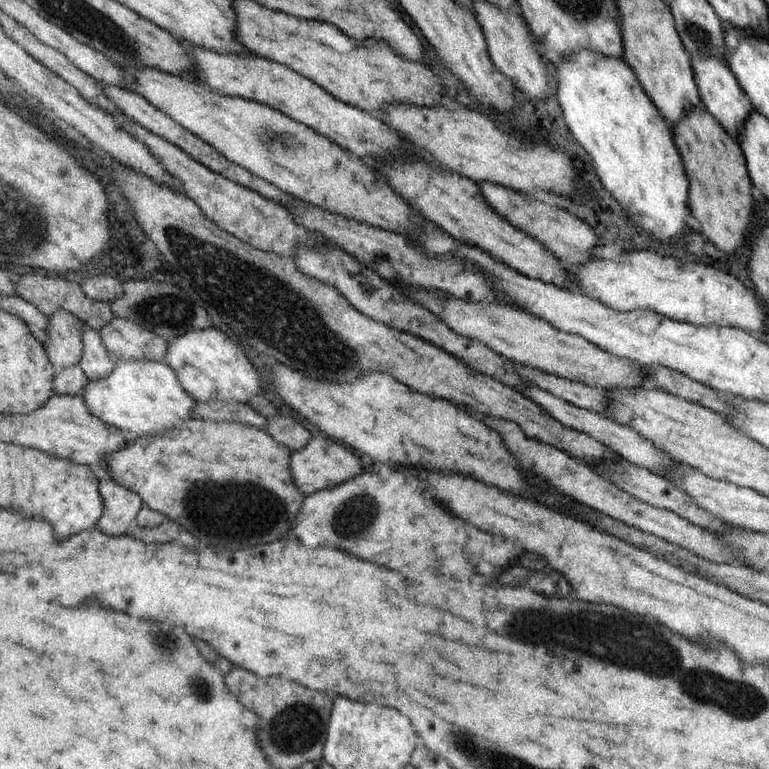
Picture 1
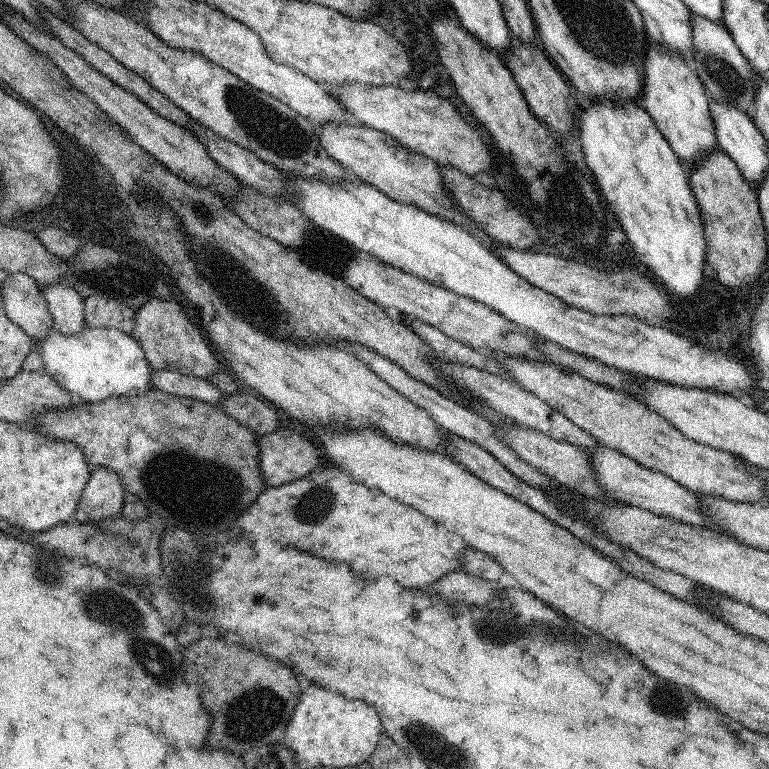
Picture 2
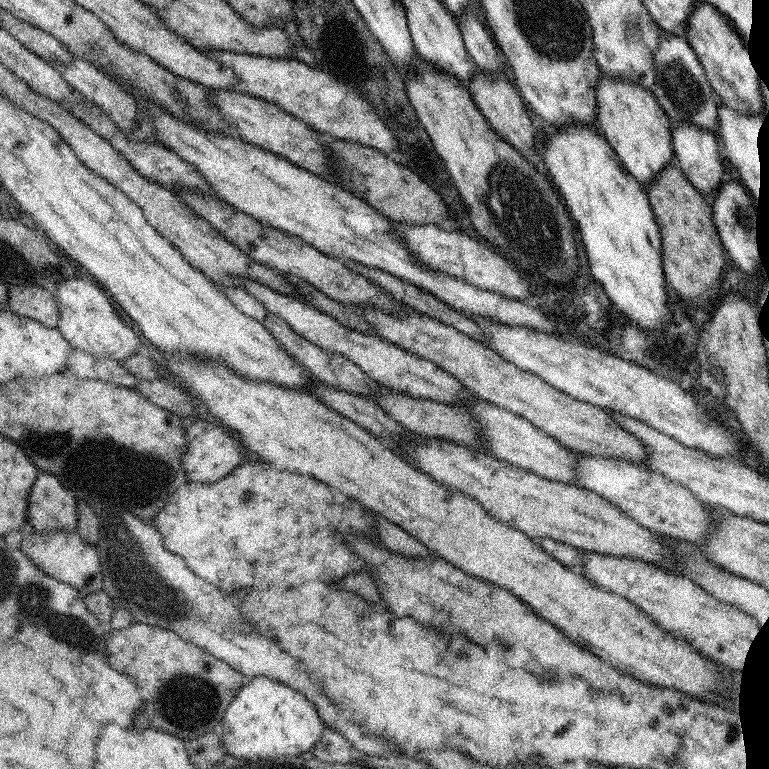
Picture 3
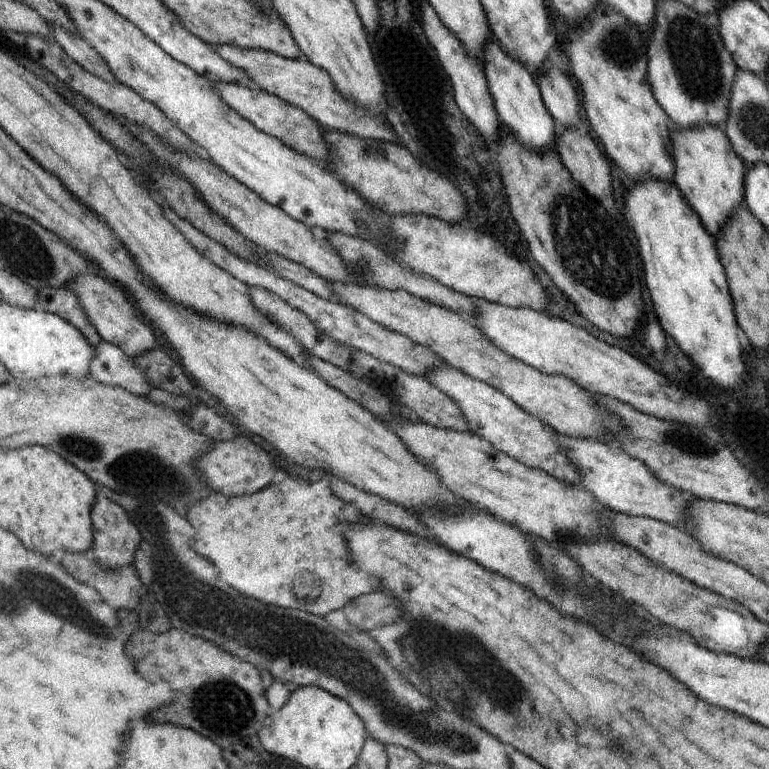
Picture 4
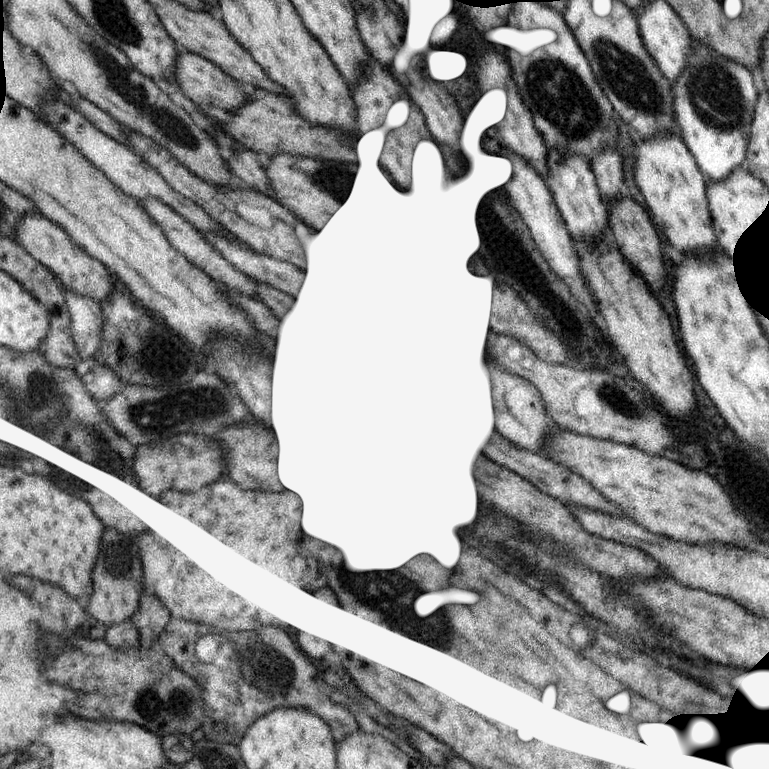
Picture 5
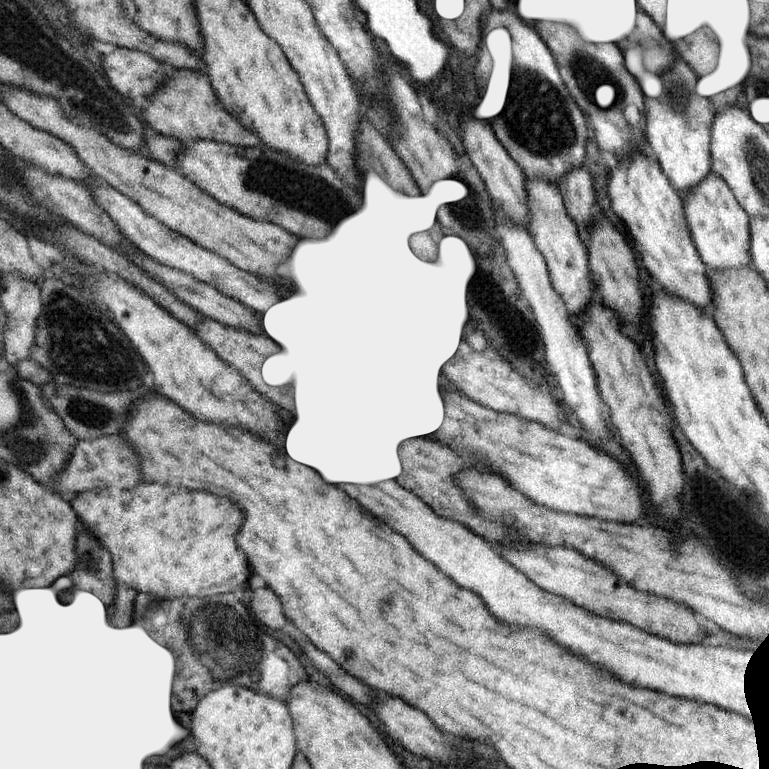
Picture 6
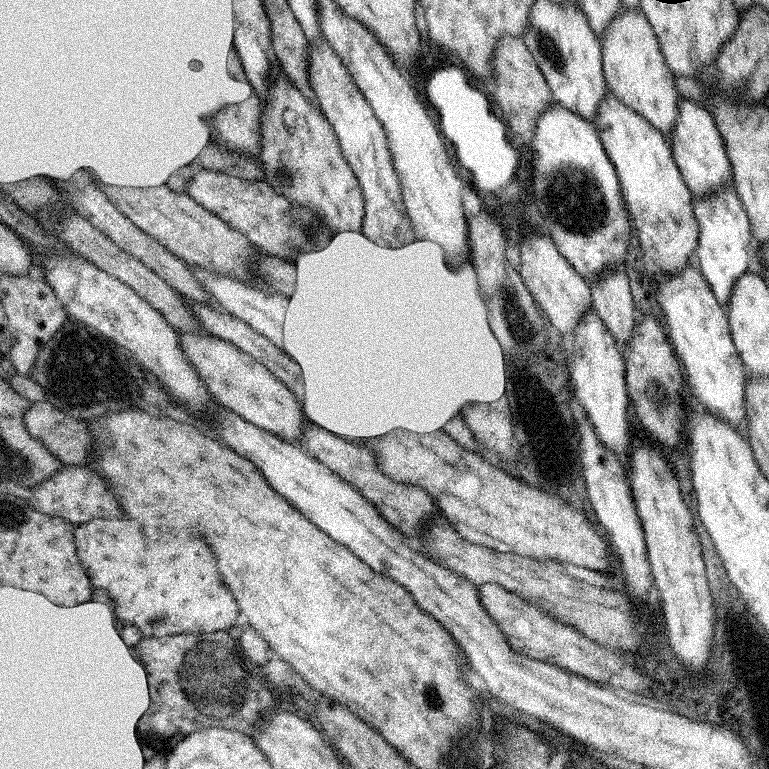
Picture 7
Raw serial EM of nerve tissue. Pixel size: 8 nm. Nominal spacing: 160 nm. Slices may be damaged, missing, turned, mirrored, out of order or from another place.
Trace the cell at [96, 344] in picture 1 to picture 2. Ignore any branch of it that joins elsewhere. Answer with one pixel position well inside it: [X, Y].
[67, 306]

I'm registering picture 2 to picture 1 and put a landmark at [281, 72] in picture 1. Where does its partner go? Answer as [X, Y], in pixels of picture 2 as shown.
[288, 59]

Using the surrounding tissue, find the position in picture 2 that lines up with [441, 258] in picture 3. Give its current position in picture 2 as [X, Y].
[497, 269]

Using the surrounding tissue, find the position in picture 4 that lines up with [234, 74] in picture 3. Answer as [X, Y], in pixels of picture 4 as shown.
[291, 84]

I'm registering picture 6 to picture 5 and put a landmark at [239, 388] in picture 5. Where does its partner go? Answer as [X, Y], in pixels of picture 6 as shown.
[191, 393]

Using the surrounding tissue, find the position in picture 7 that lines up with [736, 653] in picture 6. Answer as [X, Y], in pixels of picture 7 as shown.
[731, 730]

